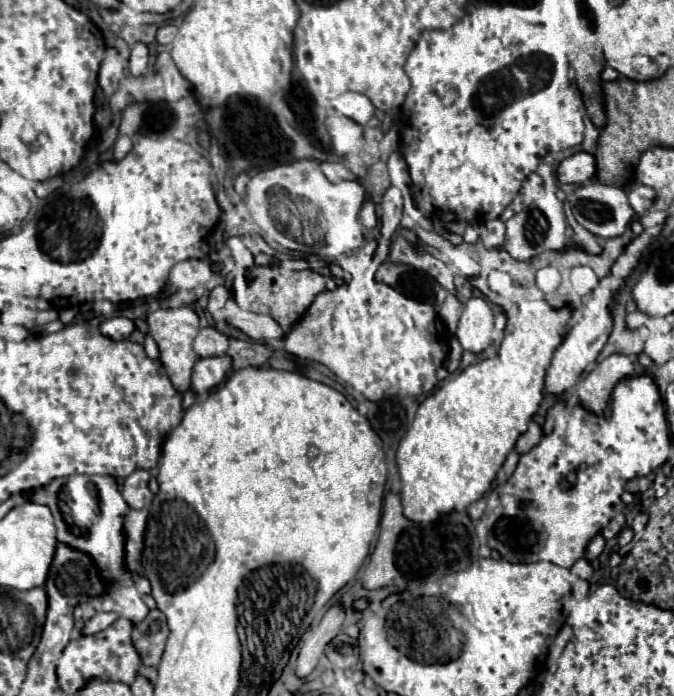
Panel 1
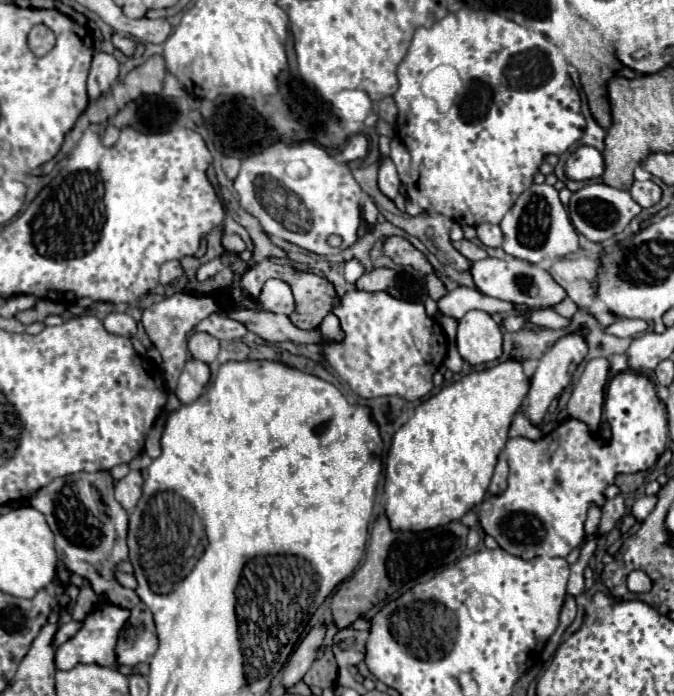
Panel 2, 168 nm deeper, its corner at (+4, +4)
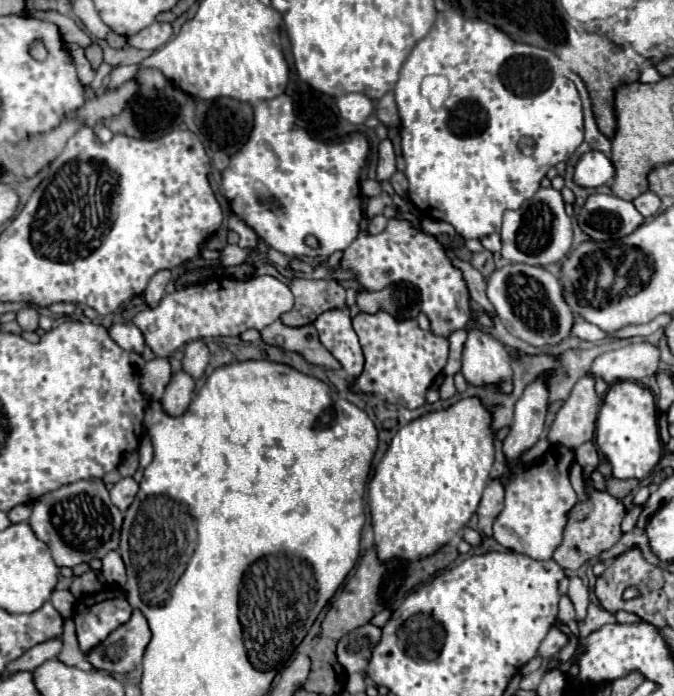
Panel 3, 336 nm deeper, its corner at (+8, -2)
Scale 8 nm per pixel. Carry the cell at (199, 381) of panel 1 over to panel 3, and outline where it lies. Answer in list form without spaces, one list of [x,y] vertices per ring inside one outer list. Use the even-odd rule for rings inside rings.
[[[178,371],[172,375],[166,393],[162,397],[162,407],[168,415],[182,415],[188,409],[194,393],[194,379],[186,371]]]

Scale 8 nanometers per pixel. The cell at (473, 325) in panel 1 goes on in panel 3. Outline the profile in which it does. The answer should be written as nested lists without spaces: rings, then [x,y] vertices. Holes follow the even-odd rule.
[[[468,329],[462,349],[462,375],[472,385],[498,383],[502,391],[512,391],[512,369],[508,349],[488,331]]]

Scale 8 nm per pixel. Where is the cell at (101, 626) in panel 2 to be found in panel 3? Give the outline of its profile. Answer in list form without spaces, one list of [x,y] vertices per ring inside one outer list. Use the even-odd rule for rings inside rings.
[[[106,589],[96,595],[86,595],[78,601],[76,613],[74,613],[74,623],[76,623],[76,635],[80,643],[80,651],[86,655],[96,647],[96,643],[102,643],[116,627],[124,625],[132,615],[132,607],[124,597],[122,589]]]

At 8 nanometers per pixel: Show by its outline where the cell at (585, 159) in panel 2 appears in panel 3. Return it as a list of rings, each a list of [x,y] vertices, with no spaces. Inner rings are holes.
[[[600,151],[584,153],[574,169],[574,183],[580,187],[600,187],[614,177],[612,161]]]

